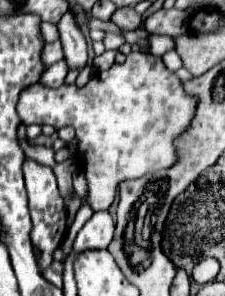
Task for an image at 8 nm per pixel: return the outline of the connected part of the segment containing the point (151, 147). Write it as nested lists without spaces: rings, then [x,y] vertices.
[[[130,53],[126,61],[114,63],[110,69],[96,73],[84,87],[72,85],[60,85],[56,89],[50,89],[42,83],[30,85],[22,91],[18,101],[18,115],[24,121],[24,125],[52,125],[56,129],[60,127],[74,127],[76,139],[78,139],[78,161],[84,169],[86,183],[88,183],[88,195],[86,201],[92,207],[92,211],[108,209],[114,203],[114,197],[118,193],[118,185],[128,179],[138,179],[148,173],[156,173],[160,169],[170,169],[176,165],[176,137],[180,137],[184,131],[188,131],[188,125],[192,123],[192,117],[196,113],[198,97],[184,91],[182,81],[176,77],[176,73],[170,73],[166,65],[162,63],[162,57],[156,57],[152,53]]]

